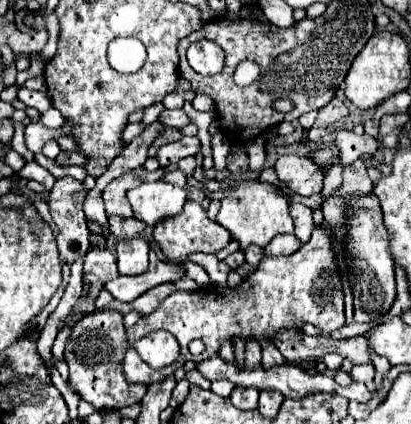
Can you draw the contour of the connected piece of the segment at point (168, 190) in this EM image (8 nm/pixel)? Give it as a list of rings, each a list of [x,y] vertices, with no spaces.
[[[155,181],[155,183],[143,183],[127,193],[127,199],[133,207],[133,213],[137,219],[145,221],[149,227],[153,227],[157,221],[165,217],[173,217],[181,213],[187,197],[183,187],[175,187],[167,181]]]

